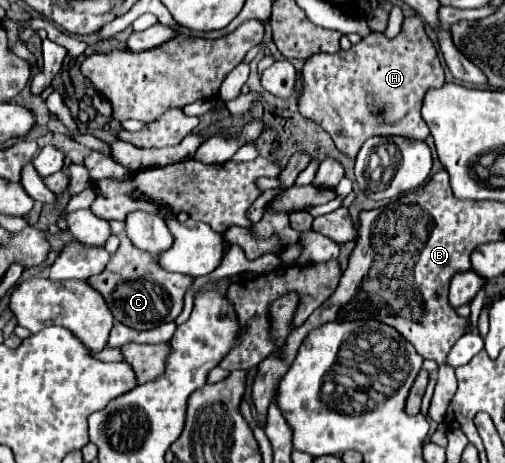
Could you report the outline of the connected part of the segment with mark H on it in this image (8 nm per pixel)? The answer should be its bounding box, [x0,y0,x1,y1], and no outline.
[299,16,443,158]

